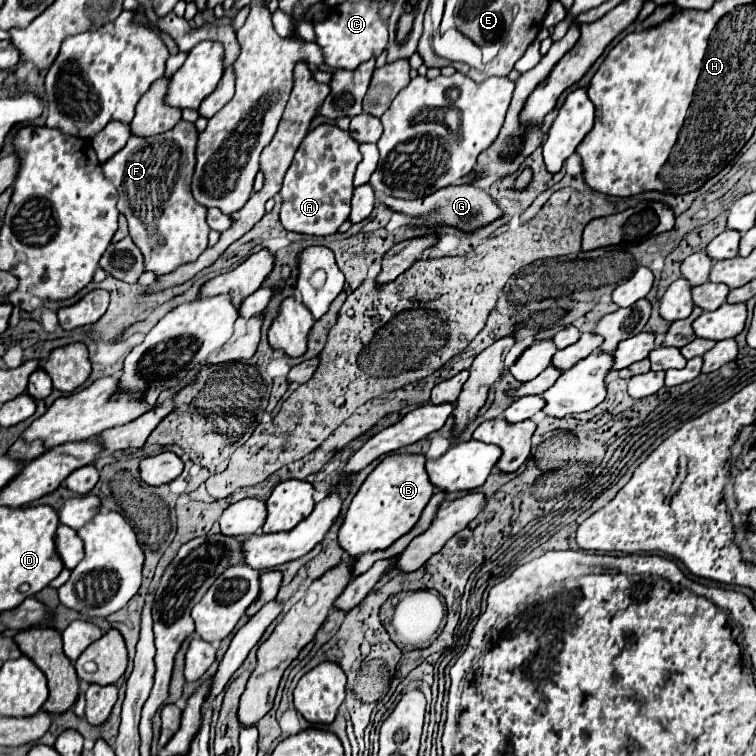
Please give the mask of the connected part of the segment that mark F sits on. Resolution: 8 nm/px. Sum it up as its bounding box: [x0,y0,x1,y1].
[103,121,207,275]

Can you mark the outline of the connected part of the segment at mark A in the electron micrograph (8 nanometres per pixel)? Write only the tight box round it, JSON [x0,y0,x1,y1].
[281,125,361,235]

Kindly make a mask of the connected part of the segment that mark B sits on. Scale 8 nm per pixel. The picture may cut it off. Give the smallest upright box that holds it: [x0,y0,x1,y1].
[339,455,433,557]

